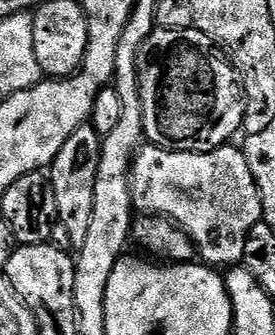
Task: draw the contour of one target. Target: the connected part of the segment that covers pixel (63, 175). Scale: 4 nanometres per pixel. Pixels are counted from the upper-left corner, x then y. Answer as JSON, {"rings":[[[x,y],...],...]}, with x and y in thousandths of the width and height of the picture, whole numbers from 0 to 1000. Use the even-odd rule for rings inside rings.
{"rings":[[[335,370],[291,373],[258,415],[229,427],[215,463],[200,463],[171,507],[178,543],[200,570],[207,657],[229,678],[244,678],[244,701],[258,701],[269,737],[287,737],[302,713],[316,713],[316,690],[331,690],[331,630],[345,630],[345,534],[360,510],[371,418],[338,388]]]}

